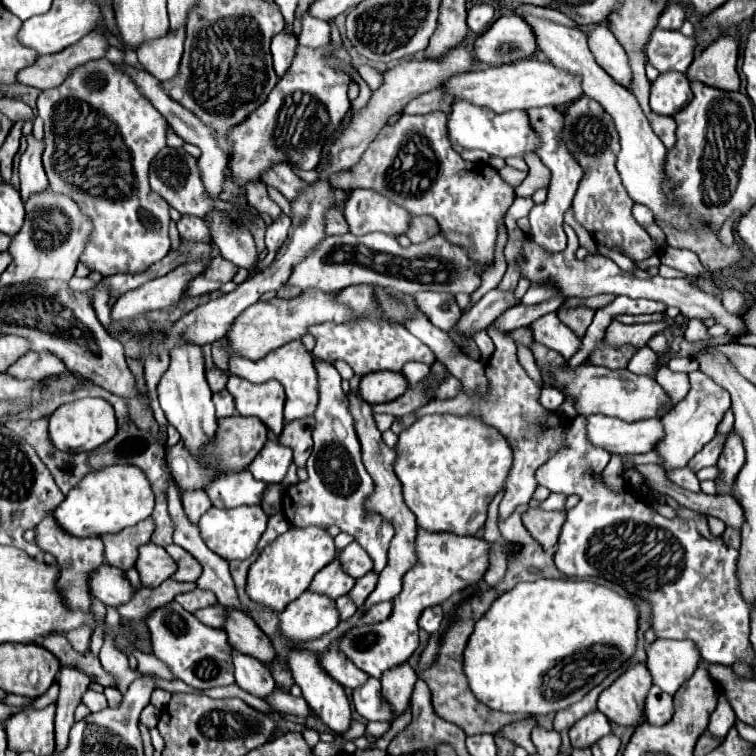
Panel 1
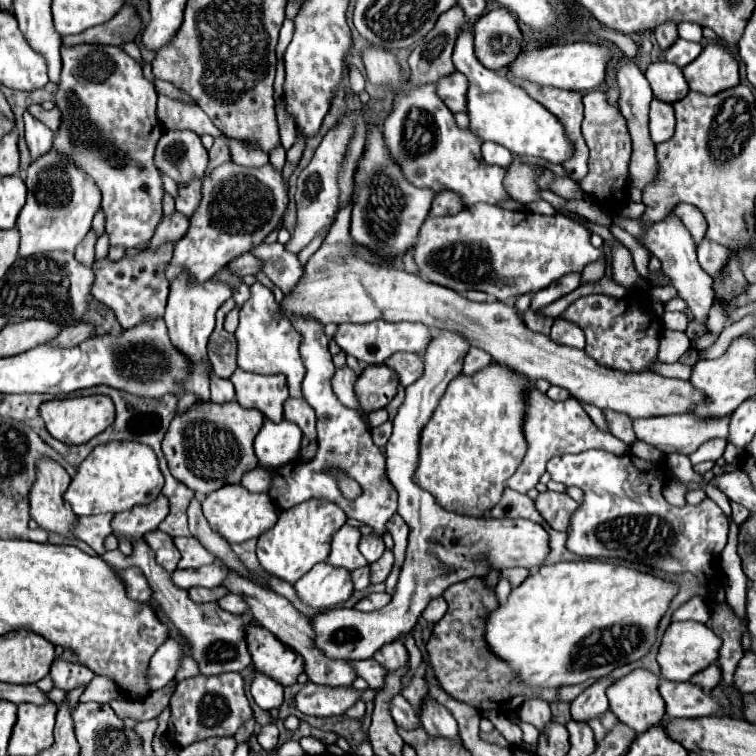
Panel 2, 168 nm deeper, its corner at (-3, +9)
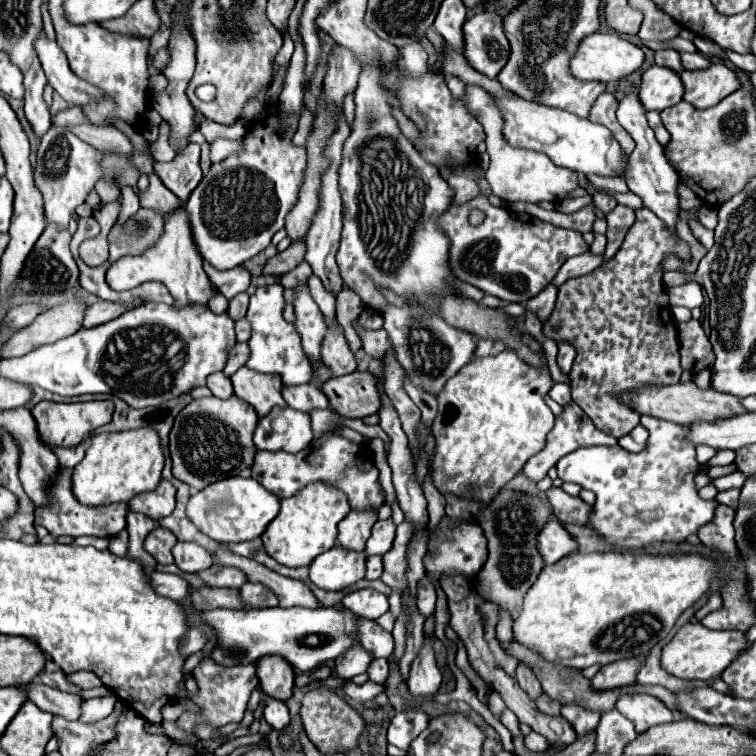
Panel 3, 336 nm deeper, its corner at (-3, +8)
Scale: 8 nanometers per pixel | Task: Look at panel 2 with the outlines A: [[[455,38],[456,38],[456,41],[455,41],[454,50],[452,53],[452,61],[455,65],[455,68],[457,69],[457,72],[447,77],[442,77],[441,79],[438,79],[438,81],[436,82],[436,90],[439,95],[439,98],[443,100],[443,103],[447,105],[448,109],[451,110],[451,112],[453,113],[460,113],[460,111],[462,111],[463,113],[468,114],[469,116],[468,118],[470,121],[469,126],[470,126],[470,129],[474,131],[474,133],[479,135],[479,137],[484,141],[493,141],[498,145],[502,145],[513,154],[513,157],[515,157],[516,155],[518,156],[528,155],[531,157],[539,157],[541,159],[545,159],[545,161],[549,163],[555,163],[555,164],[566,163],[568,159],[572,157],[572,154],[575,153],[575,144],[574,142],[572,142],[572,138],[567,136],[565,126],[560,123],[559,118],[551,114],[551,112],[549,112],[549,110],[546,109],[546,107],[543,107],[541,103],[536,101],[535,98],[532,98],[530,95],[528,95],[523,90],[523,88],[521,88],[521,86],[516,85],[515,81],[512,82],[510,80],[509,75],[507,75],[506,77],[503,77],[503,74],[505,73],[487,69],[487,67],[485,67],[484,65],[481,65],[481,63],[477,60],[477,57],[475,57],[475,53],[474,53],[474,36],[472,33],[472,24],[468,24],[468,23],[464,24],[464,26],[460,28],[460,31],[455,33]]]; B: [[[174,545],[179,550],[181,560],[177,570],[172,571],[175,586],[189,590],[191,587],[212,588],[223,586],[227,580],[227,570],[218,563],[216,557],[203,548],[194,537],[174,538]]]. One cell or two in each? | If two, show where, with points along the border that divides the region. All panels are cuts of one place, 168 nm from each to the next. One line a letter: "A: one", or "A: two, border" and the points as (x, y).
A: two, border (457, 72), (460, 71), (467, 79), (467, 113)
B: two, border (216, 561), (198, 568), (177, 569)

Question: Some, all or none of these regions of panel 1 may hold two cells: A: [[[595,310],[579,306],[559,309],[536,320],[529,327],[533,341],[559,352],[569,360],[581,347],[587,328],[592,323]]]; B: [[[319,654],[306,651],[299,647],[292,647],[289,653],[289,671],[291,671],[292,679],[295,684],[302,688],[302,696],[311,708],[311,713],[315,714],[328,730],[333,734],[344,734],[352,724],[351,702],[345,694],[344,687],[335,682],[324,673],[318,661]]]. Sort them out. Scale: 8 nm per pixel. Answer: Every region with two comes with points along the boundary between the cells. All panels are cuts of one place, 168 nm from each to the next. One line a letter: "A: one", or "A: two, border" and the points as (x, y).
A: two, border (557, 313), (557, 317), (580, 339)
B: one

